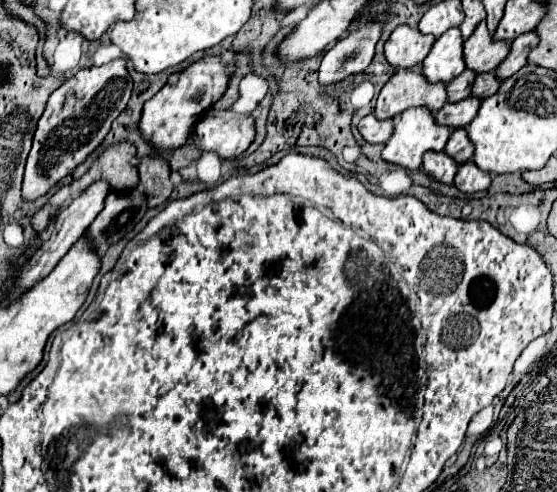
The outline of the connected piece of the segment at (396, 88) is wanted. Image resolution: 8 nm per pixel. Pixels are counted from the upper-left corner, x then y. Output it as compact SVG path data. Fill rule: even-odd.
M420 68L396 70L396 74L382 88L376 102L378 118L392 118L412 106L428 106L440 110L448 102L444 82L428 82Z

